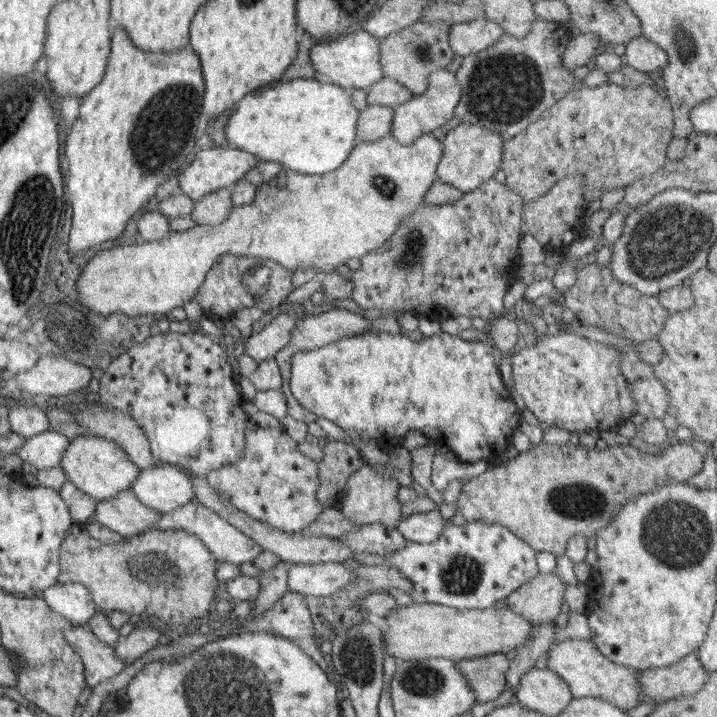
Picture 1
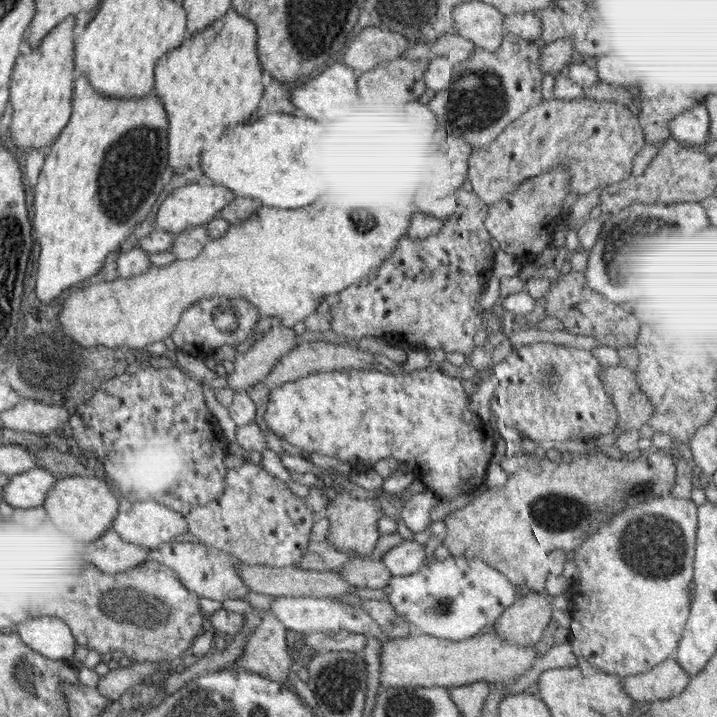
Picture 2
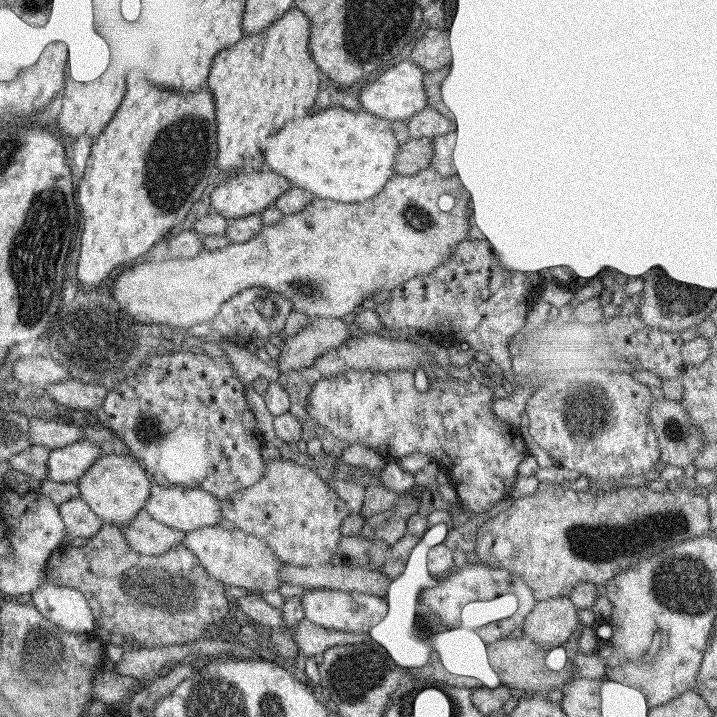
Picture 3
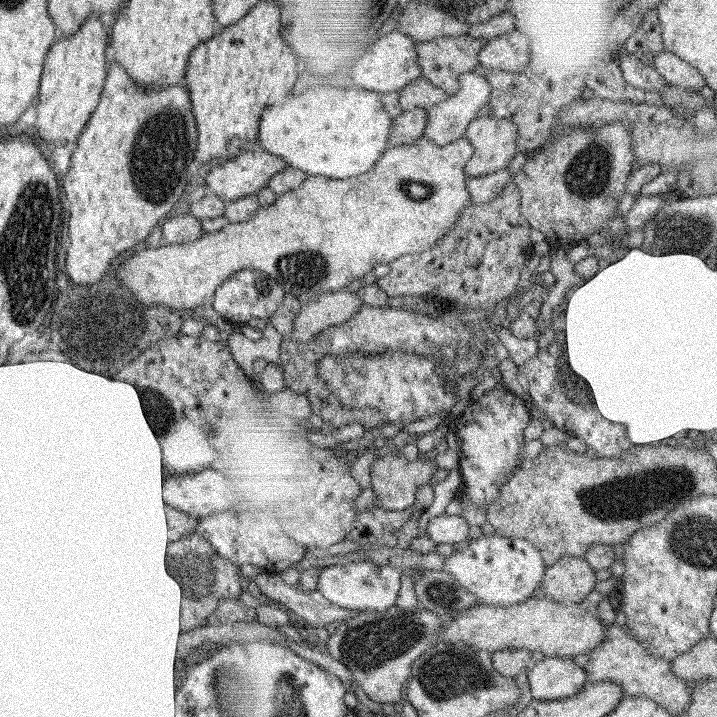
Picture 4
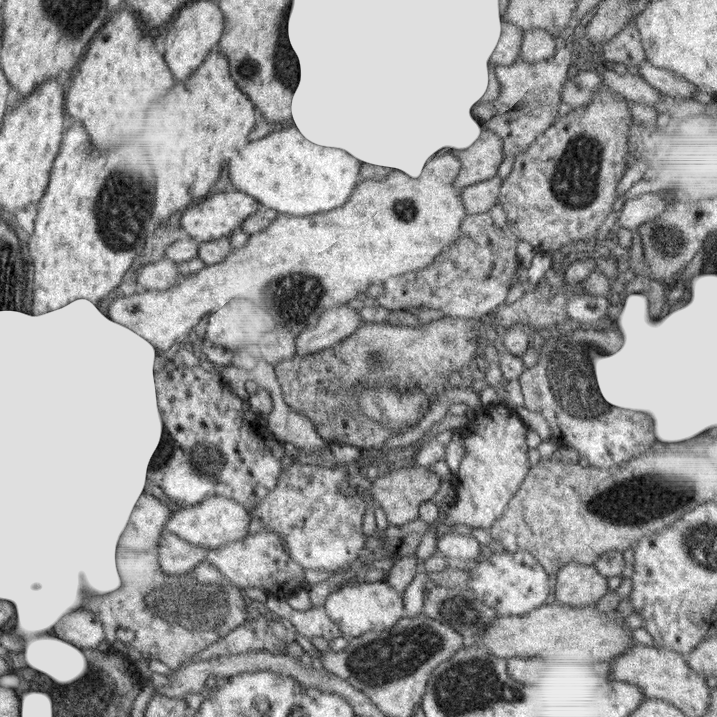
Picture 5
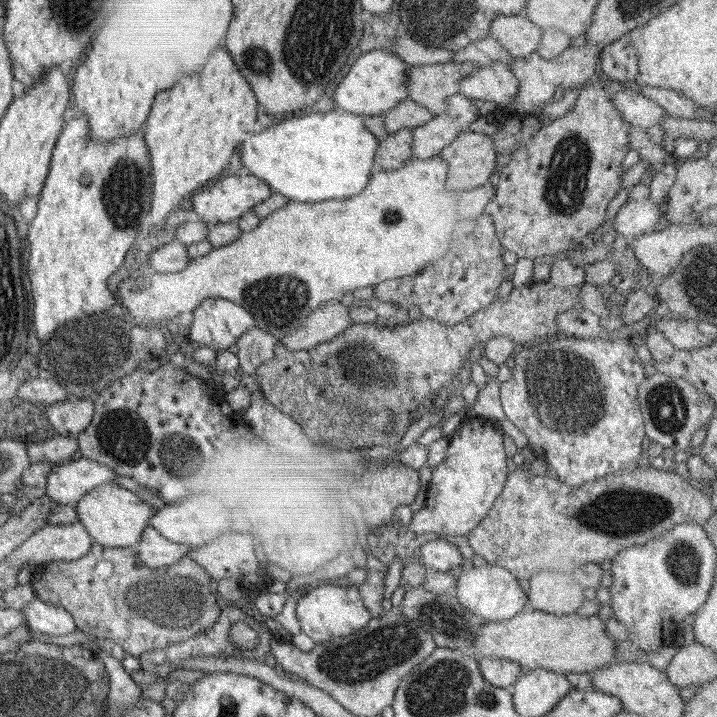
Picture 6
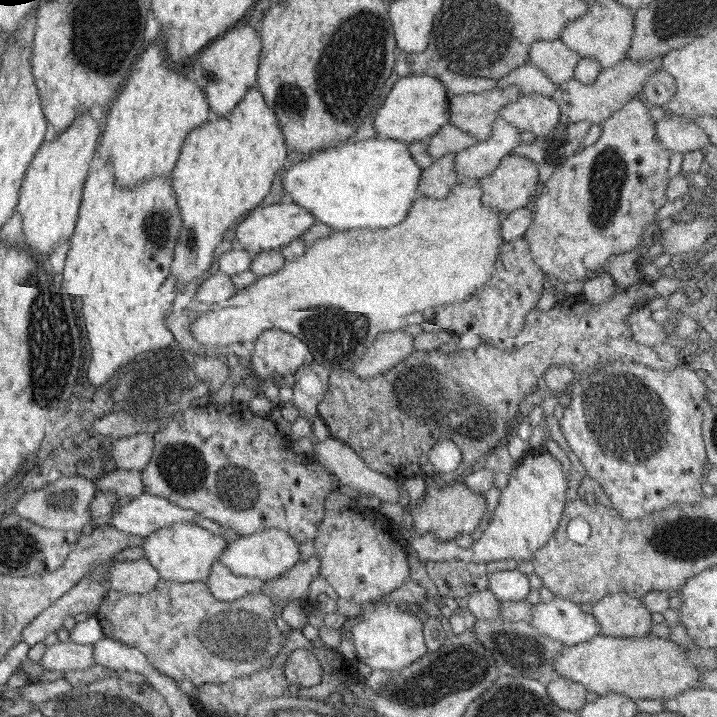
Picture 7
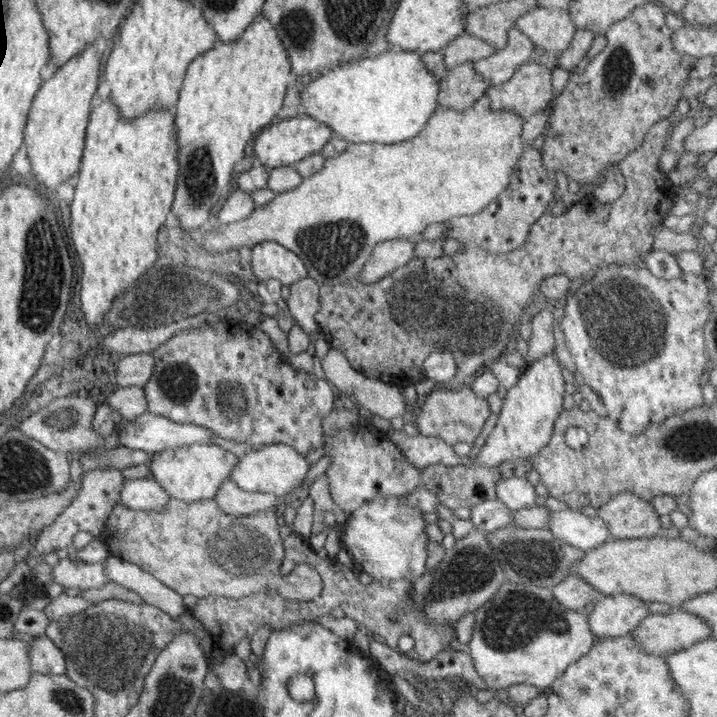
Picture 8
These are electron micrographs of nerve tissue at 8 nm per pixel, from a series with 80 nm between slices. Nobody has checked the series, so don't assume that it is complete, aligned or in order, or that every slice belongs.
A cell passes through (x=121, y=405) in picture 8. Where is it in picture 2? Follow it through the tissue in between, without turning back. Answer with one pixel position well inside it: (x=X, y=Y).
(x=14, y=460)

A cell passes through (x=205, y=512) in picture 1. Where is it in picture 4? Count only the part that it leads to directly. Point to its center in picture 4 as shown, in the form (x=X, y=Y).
(x=256, y=538)

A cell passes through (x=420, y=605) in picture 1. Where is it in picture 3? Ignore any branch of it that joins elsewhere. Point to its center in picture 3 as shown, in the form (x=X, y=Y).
(x=519, y=663)

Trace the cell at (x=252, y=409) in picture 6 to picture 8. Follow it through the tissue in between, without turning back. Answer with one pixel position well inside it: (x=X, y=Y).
(x=386, y=400)

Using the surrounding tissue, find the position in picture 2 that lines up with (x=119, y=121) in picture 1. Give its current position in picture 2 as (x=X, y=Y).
(x=86, y=157)

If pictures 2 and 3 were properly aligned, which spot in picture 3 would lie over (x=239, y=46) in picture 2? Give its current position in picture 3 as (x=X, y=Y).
(x=298, y=35)

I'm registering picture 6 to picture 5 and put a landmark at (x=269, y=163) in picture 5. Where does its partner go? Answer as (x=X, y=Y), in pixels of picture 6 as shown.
(x=273, y=148)

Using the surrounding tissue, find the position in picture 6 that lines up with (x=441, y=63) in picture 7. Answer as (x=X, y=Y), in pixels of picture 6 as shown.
(x=410, y=36)

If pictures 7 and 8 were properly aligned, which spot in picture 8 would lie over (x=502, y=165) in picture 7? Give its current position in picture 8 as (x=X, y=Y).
(x=508, y=74)

